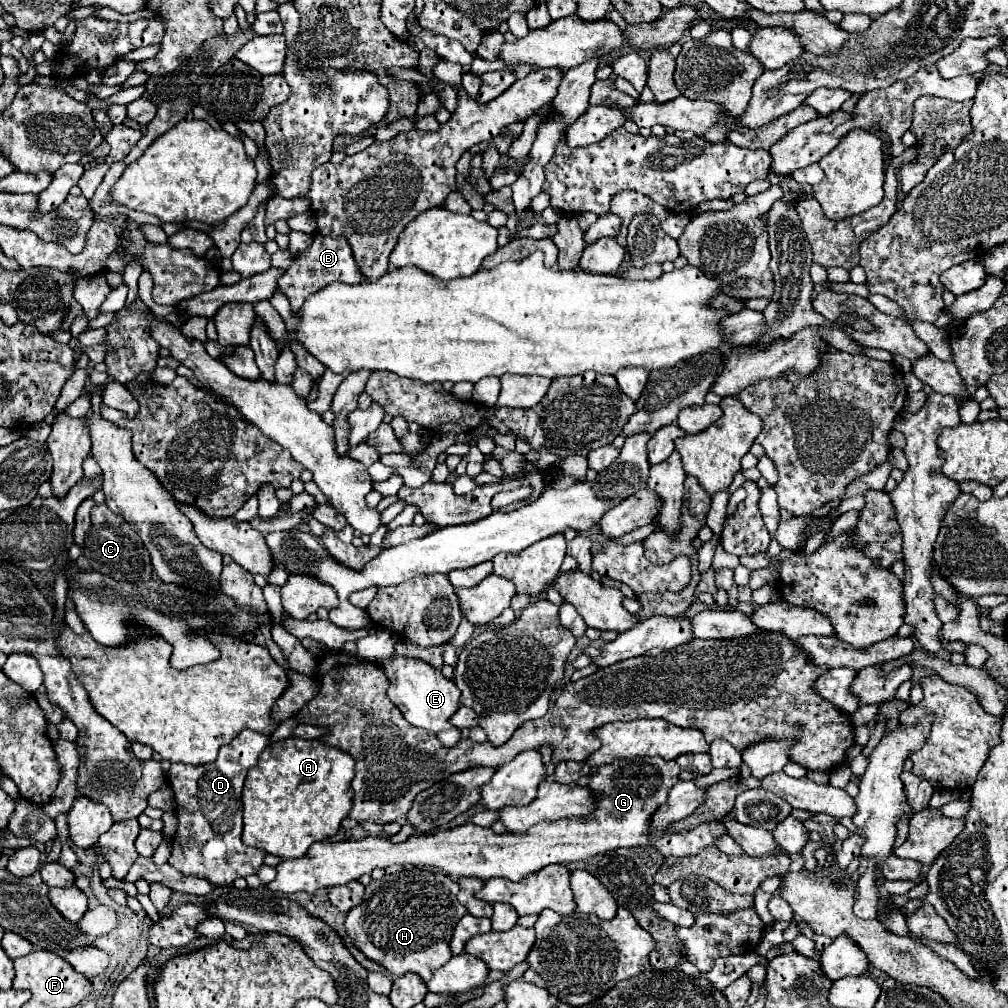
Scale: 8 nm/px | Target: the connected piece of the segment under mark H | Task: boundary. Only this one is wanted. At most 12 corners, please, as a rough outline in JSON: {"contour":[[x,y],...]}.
{"contour":[[447,874],[365,886],[345,930],[391,974],[427,982],[467,914]]}

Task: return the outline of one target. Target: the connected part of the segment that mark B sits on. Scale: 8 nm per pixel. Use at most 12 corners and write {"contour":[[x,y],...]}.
{"contour":[[315,236],[279,278],[299,312],[335,280],[363,282],[345,238]]}

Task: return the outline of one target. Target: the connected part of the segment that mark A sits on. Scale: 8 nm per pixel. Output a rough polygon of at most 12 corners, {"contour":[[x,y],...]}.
{"contour":[[269,744],[243,788],[243,842],[301,858],[351,810],[355,760]]}

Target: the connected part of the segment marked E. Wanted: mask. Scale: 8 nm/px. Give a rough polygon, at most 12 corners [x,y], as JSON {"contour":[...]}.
{"contour":[[381,660],[389,700],[429,732],[453,730],[461,692],[431,664]]}

